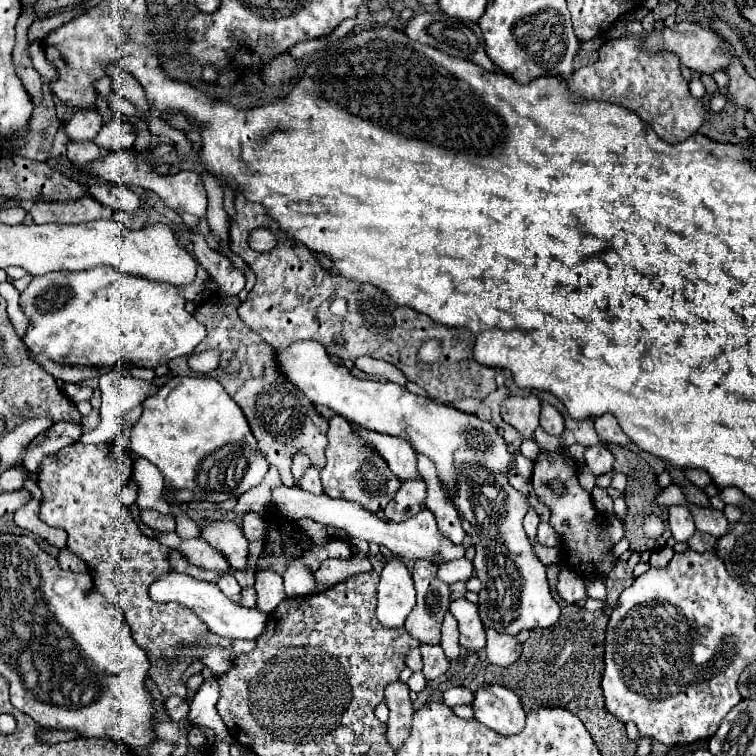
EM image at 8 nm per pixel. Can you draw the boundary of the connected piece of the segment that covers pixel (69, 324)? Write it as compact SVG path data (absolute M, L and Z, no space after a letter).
M100 264L80 272L50 272L34 276L26 290L20 292L20 308L30 318L24 344L38 354L48 356L62 366L88 366L88 368L114 368L120 364L134 364L156 368L176 356L188 356L204 340L206 328L184 308L184 296L176 286L156 284L140 276L126 276Z

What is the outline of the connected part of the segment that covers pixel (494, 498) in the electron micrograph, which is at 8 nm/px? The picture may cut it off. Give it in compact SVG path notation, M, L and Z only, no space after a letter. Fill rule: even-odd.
M466 464L464 476L460 476L460 480L456 480L452 502L454 502L456 510L460 512L460 516L476 528L478 538L480 538L472 564L476 568L476 576L482 580L478 608L480 608L480 618L482 618L484 626L514 636L524 628L528 628L528 630L536 628L536 626L550 628L552 624L556 624L556 620L560 616L560 606L556 604L556 600L550 594L550 586L546 580L546 566L534 554L532 544L522 528L522 518L528 512L528 500L508 484L506 474L494 474L482 466Z

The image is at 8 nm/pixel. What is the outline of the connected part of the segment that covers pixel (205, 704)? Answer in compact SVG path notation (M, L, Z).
M214 676L204 680L204 684L200 686L200 690L196 692L192 704L190 704L190 714L188 714L188 722L196 724L196 726L204 726L214 730L218 740L224 740L226 744L236 744L236 740L232 740L232 734L228 732L226 724L222 722L222 718L216 714L216 700L220 694L220 686L218 679Z

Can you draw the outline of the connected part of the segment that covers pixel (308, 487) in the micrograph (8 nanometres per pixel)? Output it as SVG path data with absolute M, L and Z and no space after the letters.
M310 466L302 474L302 478L296 482L296 486L300 486L306 492L312 492L312 494L322 494L322 484L320 484L320 476L318 476L318 468Z

